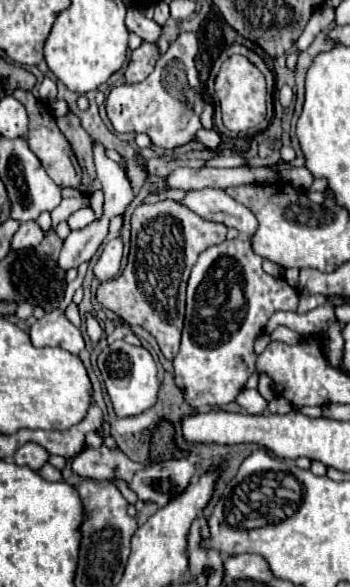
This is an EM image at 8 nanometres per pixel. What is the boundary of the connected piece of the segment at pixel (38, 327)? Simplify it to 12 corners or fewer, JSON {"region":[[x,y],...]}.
{"region":[[89,263],[78,267],[58,310],[30,330],[34,346],[58,346],[72,354],[84,350],[82,332],[65,316],[82,287]]}

